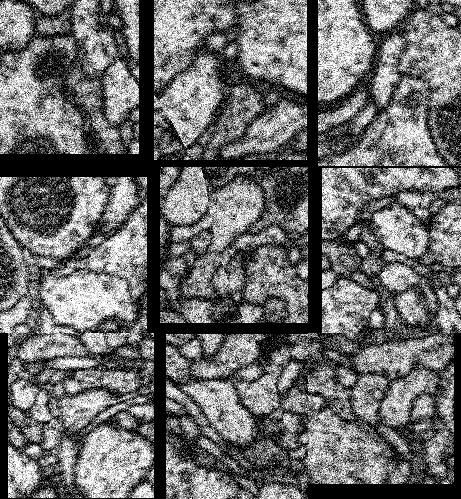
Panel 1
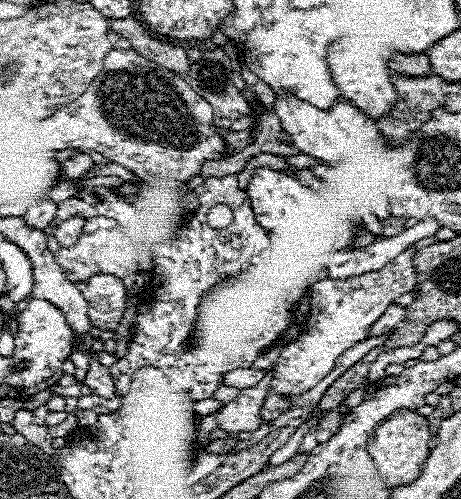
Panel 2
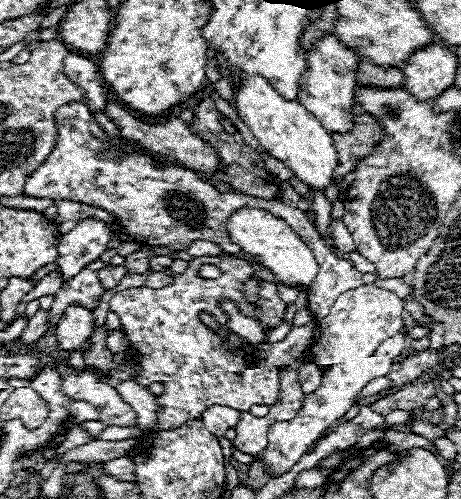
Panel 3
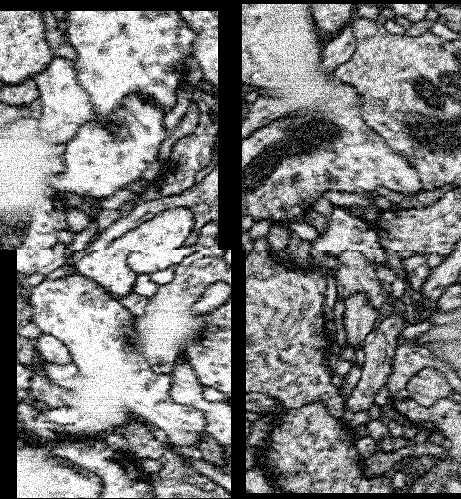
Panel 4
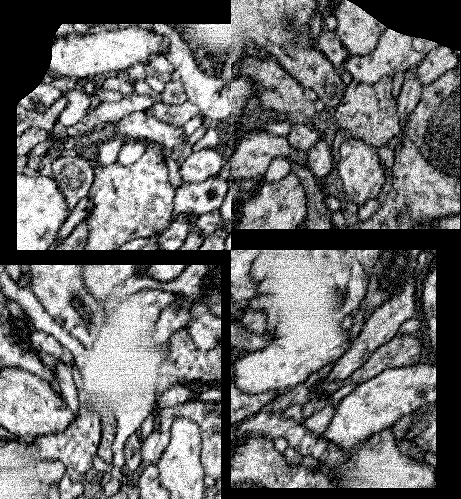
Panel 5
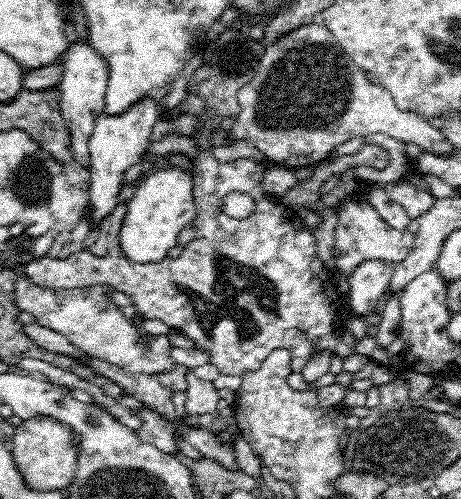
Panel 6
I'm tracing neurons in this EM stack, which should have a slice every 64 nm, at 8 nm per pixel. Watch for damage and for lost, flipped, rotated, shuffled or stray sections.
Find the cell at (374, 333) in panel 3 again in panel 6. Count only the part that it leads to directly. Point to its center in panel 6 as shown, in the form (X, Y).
(79, 314)

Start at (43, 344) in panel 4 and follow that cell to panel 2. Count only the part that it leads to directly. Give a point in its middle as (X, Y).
(390, 320)

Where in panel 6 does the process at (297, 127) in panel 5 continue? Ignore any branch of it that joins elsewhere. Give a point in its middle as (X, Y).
(369, 282)

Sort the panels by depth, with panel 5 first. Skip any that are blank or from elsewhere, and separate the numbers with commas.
5, 1, 3, 4, 2, 6

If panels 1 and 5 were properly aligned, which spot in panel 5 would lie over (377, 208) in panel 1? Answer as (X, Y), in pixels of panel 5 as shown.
(370, 203)

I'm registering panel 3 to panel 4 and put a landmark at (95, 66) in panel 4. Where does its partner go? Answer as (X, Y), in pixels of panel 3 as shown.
(290, 52)

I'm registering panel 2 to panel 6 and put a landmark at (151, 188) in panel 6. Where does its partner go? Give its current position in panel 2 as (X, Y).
(292, 188)

